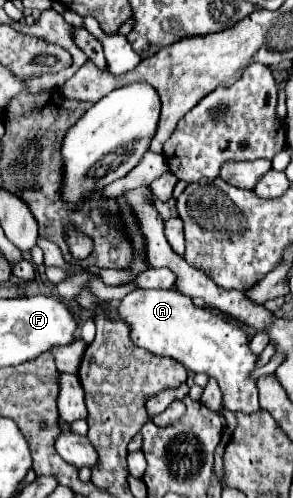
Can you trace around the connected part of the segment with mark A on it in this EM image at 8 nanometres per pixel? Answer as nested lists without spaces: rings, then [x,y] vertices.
[[[136,289],[122,299],[118,315],[130,325],[130,337],[138,347],[154,355],[174,357],[186,369],[214,377],[224,395],[224,409],[242,413],[260,411],[256,379],[250,377],[258,355],[250,351],[250,335],[242,325],[230,323],[206,307],[196,307],[190,297],[172,289]]]

